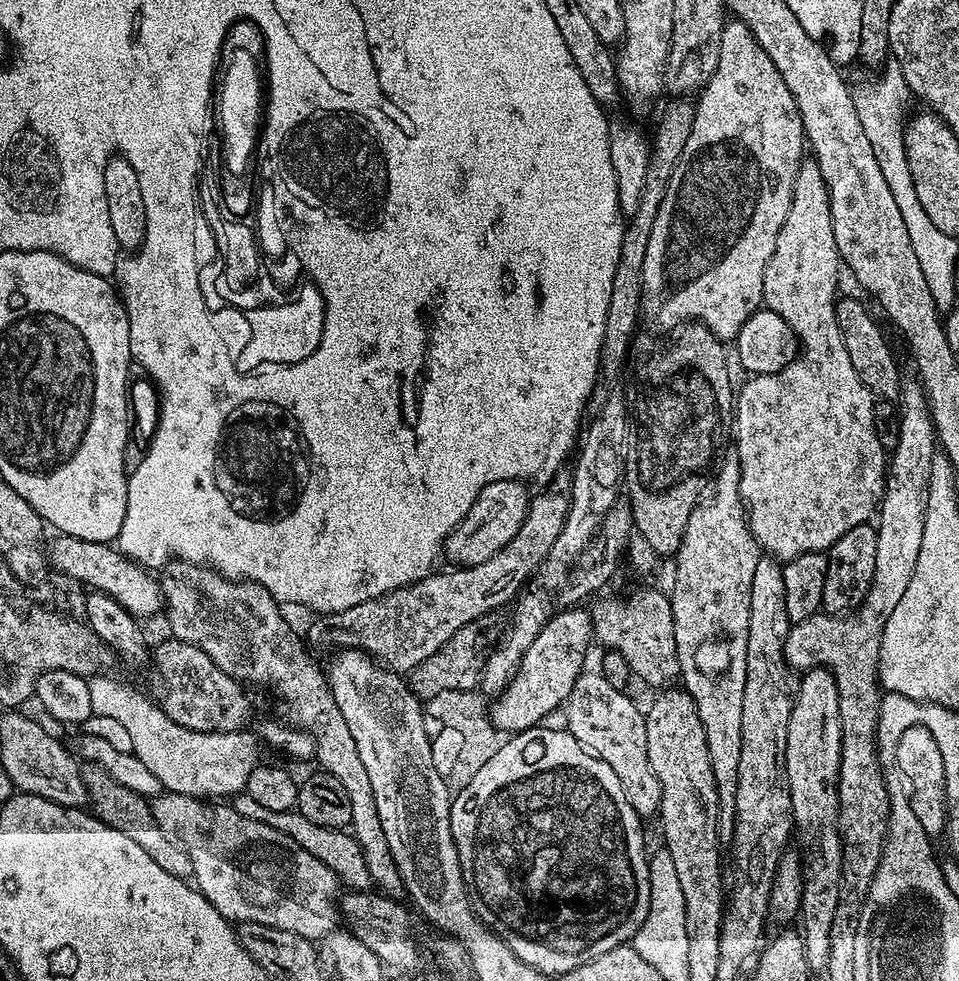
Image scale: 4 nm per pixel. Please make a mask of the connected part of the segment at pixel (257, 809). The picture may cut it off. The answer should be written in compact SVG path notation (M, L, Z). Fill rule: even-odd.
M247 794L237 795L234 800L234 807L238 814L242 814L242 818L254 818L254 822L274 826L274 830L285 832L290 838L294 838L294 842L298 842L306 850L310 850L310 854L314 854L314 858L318 858L326 866L330 866L330 870L334 870L334 874L339 876L345 885L356 890L365 887L368 880L366 858L362 856L362 850L355 836L347 831L327 828L326 826L314 826L304 815L295 810L290 812L266 810L266 806L254 802L254 798L250 798Z

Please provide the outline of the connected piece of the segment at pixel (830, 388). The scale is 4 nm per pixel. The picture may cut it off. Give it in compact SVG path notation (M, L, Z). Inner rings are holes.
M808 158L801 163L794 182L794 198L790 202L790 214L786 214L786 222L782 222L782 230L778 230L778 242L774 242L774 254L770 254L770 262L766 262L764 275L764 304L774 314L778 314L794 330L798 341L799 352L795 360L791 360L785 368L774 374L752 376L744 385L739 385L738 395L734 400L734 454L740 461L740 497L744 499L744 507L748 514L748 524L752 528L756 541L767 555L787 562L802 554L811 552L827 553L846 530L854 530L854 526L869 523L877 515L880 500L884 497L886 487L886 453L878 442L878 434L874 430L874 397L872 391L858 378L854 365L850 362L850 354L846 354L846 342L842 342L842 334L836 317L836 283L840 280L842 261L838 254L838 246L834 242L834 226L830 218L830 198L828 187L822 178L822 170L815 159Z

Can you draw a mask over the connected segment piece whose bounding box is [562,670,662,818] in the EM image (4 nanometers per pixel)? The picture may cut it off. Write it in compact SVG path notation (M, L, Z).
M588 670L578 678L563 705L563 712L563 723L569 734L618 774L618 782L622 782L622 790L626 790L626 798L636 813L641 818L655 817L662 802L662 786L654 774L654 766L650 766L650 754L646 754L646 722L642 708L626 693L619 692L606 677Z

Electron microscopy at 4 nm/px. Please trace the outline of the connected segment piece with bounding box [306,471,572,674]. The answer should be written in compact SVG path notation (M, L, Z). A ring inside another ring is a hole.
M559 471L545 488L548 488L545 492L540 492L537 496L535 493L518 534L514 534L514 538L510 538L510 542L506 542L506 546L498 550L494 558L486 558L486 562L478 562L478 566L469 568L453 567L453 572L436 570L431 576L418 582L395 588L394 591L382 594L370 602L350 606L350 610L321 615L313 622L312 629L309 630L308 636L306 635L307 643L321 644L324 648L332 648L331 650L358 648L391 672L412 673L418 665L426 662L426 658L430 658L430 654L434 654L434 650L446 646L446 642L450 642L450 638L454 638L454 634L458 634L462 626L483 621L482 618L487 612L502 607L507 600L508 603L515 601L521 589L535 576L546 554L550 554L550 546L558 542L558 534L562 534L562 526L572 509L572 478Z

